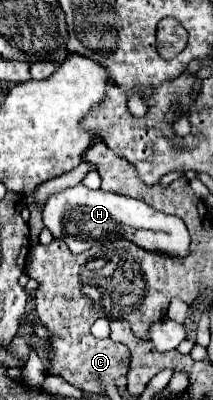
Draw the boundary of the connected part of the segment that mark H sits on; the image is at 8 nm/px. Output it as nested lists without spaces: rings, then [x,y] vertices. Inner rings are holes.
[[[82,183],[50,195],[42,211],[42,221],[56,239],[62,239],[68,245],[72,253],[82,253],[90,249],[92,241],[100,241],[104,237],[106,239],[124,237],[134,241],[136,245],[142,245],[148,251],[160,251],[160,253],[178,255],[178,257],[186,257],[190,247],[188,229],[180,217],[154,211],[146,203],[130,199],[130,197],[120,197],[116,193],[104,193],[104,191],[92,191],[84,187]]]

